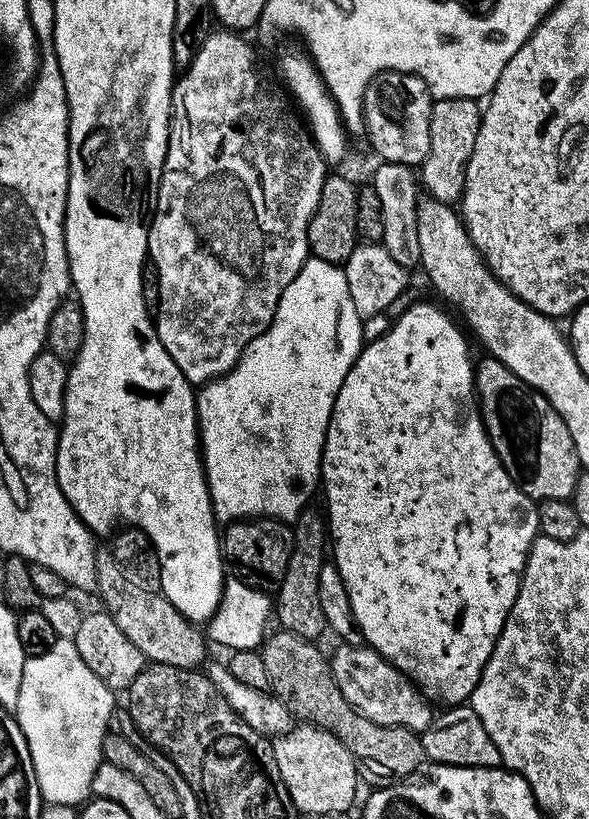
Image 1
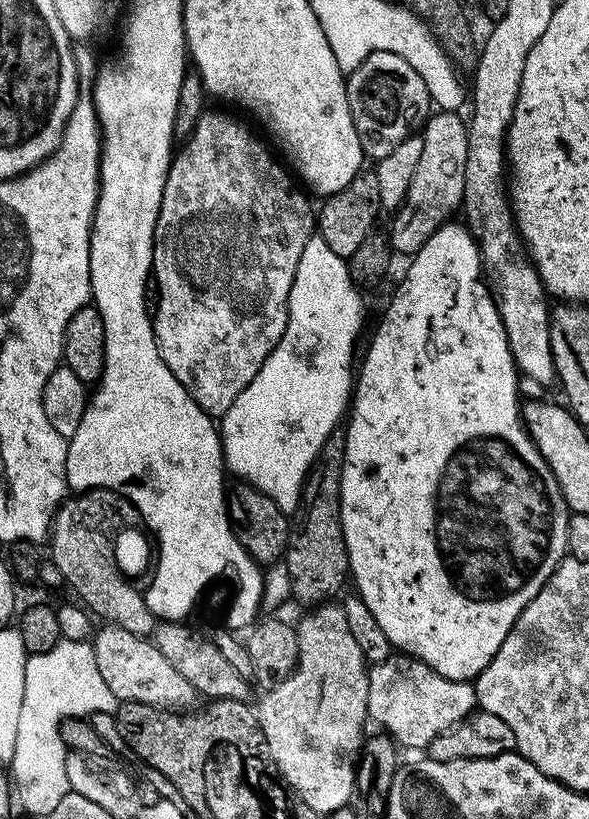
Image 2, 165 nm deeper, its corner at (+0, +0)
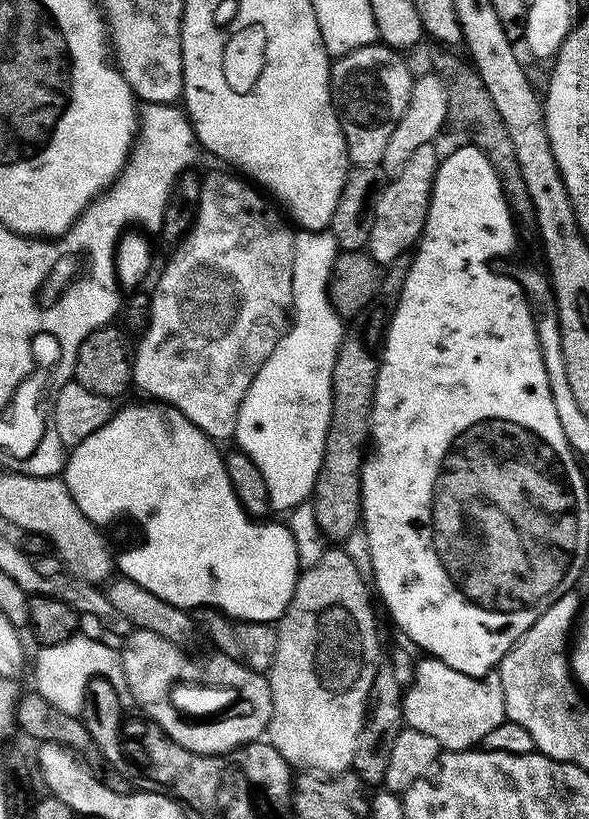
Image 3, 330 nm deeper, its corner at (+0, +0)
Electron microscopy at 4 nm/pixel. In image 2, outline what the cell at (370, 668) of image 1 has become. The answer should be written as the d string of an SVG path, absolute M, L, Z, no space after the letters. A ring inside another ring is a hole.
M393 654L381 664L368 668L368 714L371 723L381 724L384 727L381 729L401 749L427 749L435 736L449 732L468 719L476 707L476 690L469 681L442 678L442 674L412 656Z

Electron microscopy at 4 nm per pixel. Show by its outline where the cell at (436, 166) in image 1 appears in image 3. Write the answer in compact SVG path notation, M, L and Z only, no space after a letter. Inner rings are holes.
M435 143L418 146L418 150L414 150L412 157L406 161L406 166L402 166L402 170L398 170L398 174L379 189L366 251L381 266L390 265L399 256L405 255L424 232L432 184L436 181L436 171L442 159L441 153L436 153L436 147Z

